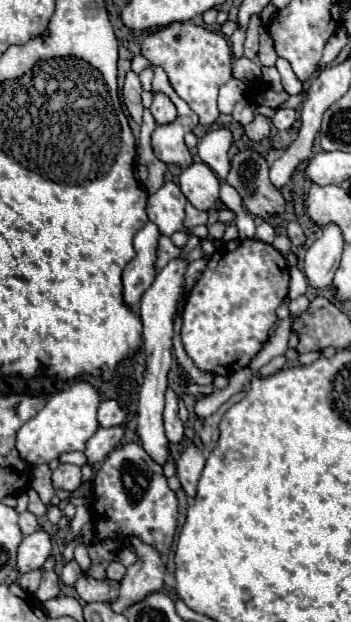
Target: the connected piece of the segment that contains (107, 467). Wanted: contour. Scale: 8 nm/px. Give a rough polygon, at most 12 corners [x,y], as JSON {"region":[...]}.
{"region":[[140,444],[114,448],[94,476],[98,538],[88,574],[130,534],[166,554],[178,498]]}

